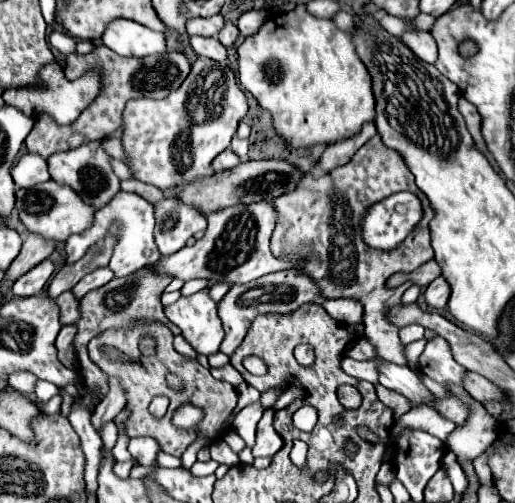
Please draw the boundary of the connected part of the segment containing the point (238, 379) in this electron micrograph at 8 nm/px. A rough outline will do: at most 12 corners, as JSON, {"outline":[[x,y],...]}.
{"outline":[[231,364],[223,368],[211,368],[217,380],[225,380],[233,386],[243,382]]}

